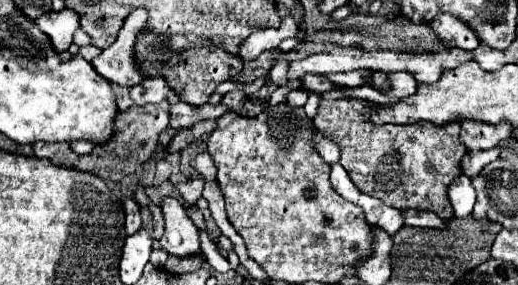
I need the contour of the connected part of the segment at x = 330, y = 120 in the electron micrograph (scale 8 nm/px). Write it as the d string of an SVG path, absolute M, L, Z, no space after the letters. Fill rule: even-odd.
M320 99L314 125L340 147L340 165L362 193L378 197L396 209L432 211L444 221L454 217L446 191L462 175L460 161L468 153L460 143L460 123L434 125L418 121L412 125L372 125L366 119L360 99Z

